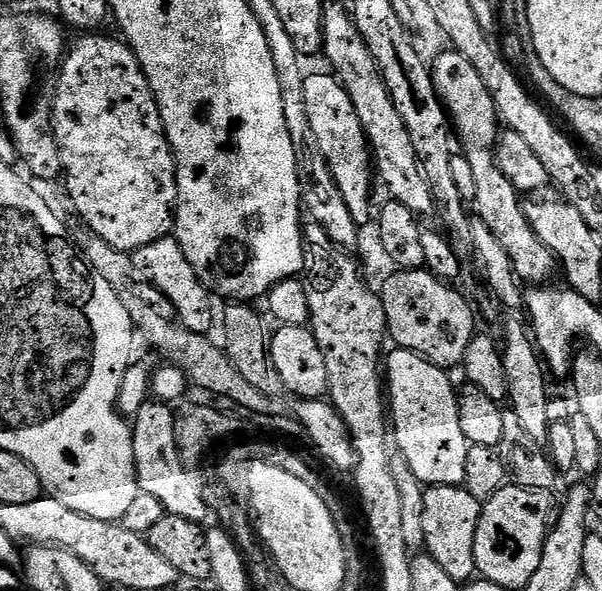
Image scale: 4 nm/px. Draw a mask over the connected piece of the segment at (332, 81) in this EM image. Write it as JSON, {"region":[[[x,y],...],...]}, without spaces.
{"region":[[[308,72],[304,76],[305,108],[308,111],[309,126],[317,135],[317,145],[328,163],[328,169],[344,196],[345,204],[359,227],[372,220],[371,177],[373,181],[373,154],[367,143],[361,119],[340,83],[338,77],[327,73]]]}

